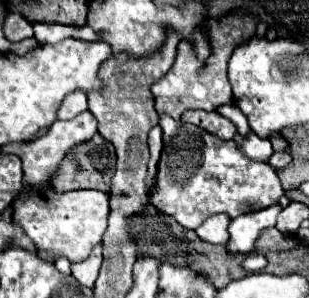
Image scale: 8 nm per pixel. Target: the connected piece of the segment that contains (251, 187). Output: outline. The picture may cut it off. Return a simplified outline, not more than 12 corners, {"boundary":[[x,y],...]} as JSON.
{"boundary":[[159,117],[151,203],[197,229],[275,205],[277,171],[235,139]]}

